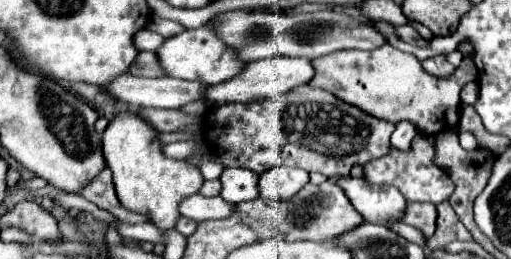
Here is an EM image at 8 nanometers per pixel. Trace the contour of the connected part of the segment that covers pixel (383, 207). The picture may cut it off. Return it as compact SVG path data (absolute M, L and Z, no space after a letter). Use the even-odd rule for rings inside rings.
M351 177L337 181L337 185L347 193L349 201L355 205L355 209L363 215L365 221L385 227L393 225L395 221L401 221L407 201L403 199L403 195L399 195L395 187L371 185L363 179Z

